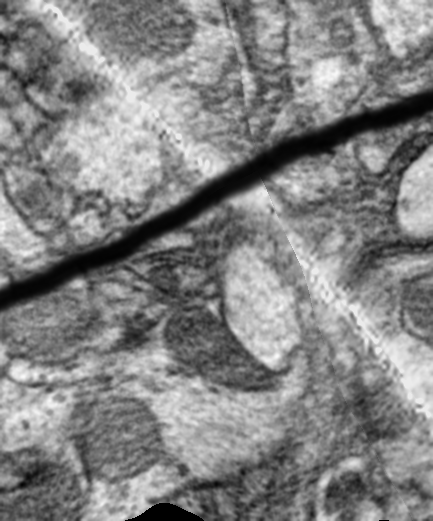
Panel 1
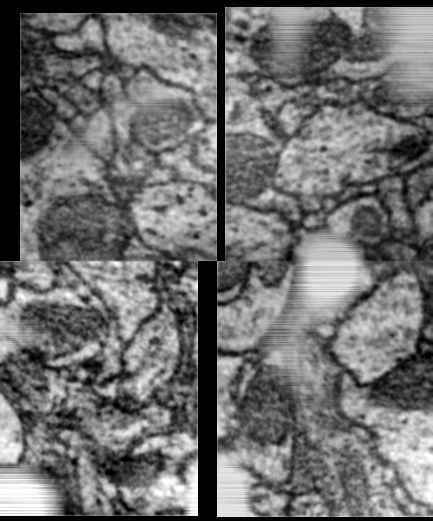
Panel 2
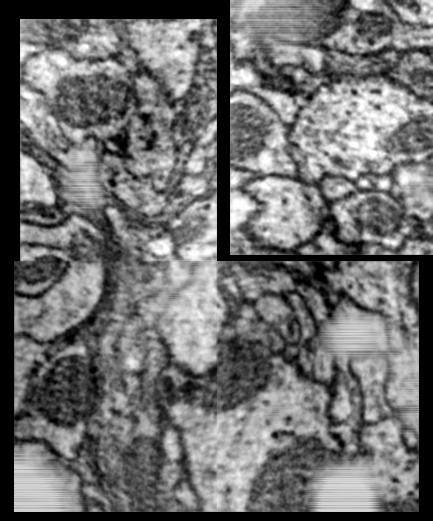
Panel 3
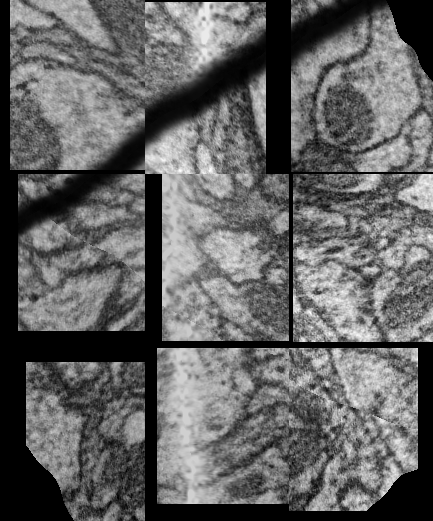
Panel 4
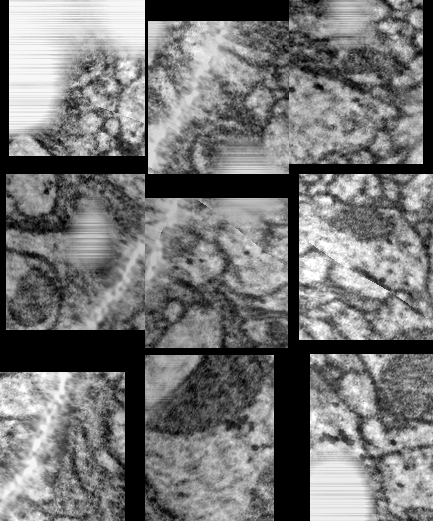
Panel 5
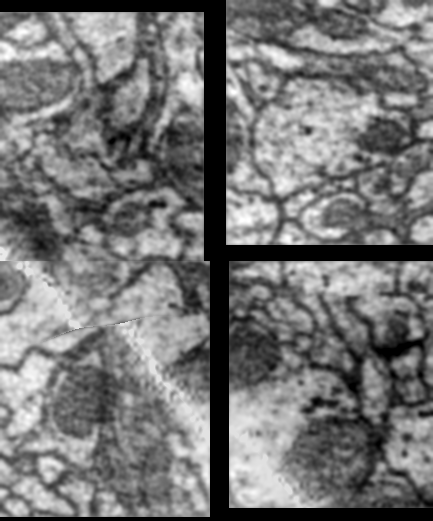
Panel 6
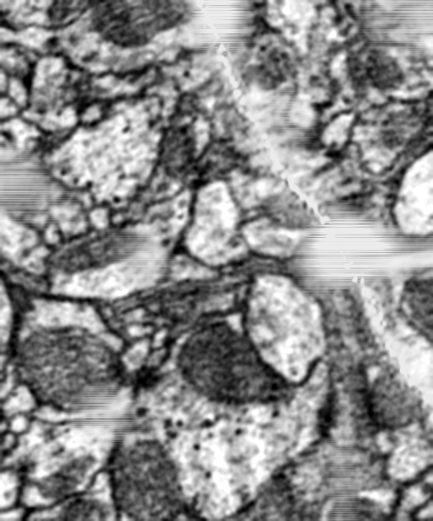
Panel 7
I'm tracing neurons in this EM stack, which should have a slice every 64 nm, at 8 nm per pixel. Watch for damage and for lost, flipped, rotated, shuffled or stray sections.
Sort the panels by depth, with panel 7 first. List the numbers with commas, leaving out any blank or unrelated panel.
7, 1, 5, 2, 6, 3, 4

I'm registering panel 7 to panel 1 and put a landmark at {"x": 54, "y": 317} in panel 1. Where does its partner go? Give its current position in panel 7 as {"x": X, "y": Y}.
{"x": 78, "y": 362}

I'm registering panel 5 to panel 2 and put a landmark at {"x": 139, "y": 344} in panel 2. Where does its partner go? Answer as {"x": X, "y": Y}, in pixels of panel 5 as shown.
{"x": 140, "y": 74}

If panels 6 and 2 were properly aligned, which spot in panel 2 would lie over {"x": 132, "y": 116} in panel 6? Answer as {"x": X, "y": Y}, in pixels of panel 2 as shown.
{"x": 160, "y": 366}

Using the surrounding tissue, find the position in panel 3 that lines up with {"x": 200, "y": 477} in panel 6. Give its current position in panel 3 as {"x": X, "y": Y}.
{"x": 188, "y": 483}

